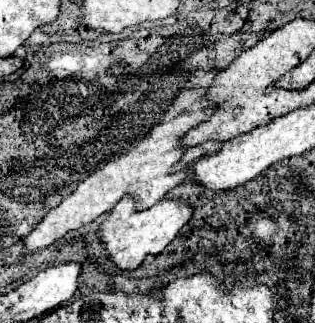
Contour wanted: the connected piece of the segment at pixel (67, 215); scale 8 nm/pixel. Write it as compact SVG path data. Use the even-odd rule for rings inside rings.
M202 107L198 111L182 113L166 123L156 125L132 151L128 151L126 155L122 155L116 161L106 163L102 169L98 169L90 177L86 177L70 197L66 197L60 205L56 205L52 211L48 211L46 217L34 227L34 231L26 239L26 253L46 249L54 241L58 241L62 235L66 235L68 231L88 225L102 213L110 211L126 195L132 195L136 199L136 205L140 205L138 209L148 209L154 203L158 203L170 189L174 189L184 179L188 179L188 175L192 175L192 163L188 167L184 167L182 171L170 173L170 169L188 151L188 147L182 143L184 135L192 127L196 127L200 121L206 121L214 111L216 111L216 107Z

